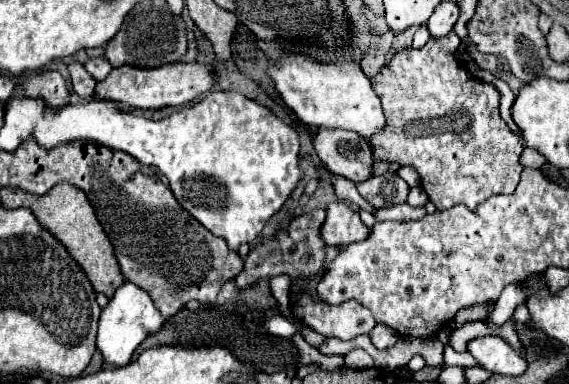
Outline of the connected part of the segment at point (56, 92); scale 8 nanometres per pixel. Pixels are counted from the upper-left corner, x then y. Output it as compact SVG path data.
M43 72L41 76L33 76L23 84L25 96L29 98L45 98L47 104L67 104L67 84L59 72Z

